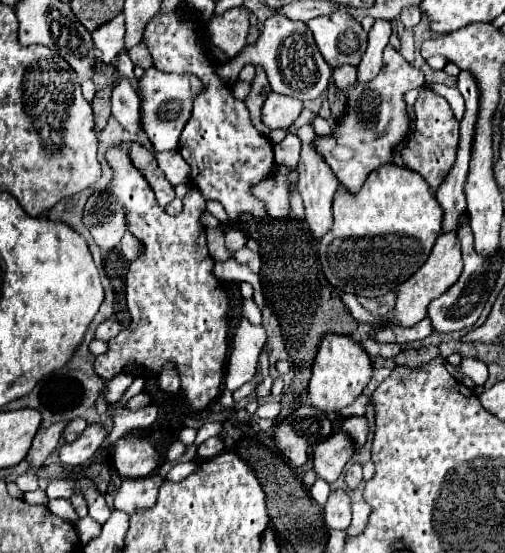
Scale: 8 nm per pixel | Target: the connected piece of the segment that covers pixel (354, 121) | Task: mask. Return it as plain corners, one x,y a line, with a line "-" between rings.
387,45
379,75
373,81
351,89
347,115
337,125
333,137
319,137
319,141
315,141
319,153
325,157
341,185
345,185
349,191
357,191
373,169
391,161
393,147
409,133
409,115
405,111
403,93
423,85
423,73
407,63
397,49

